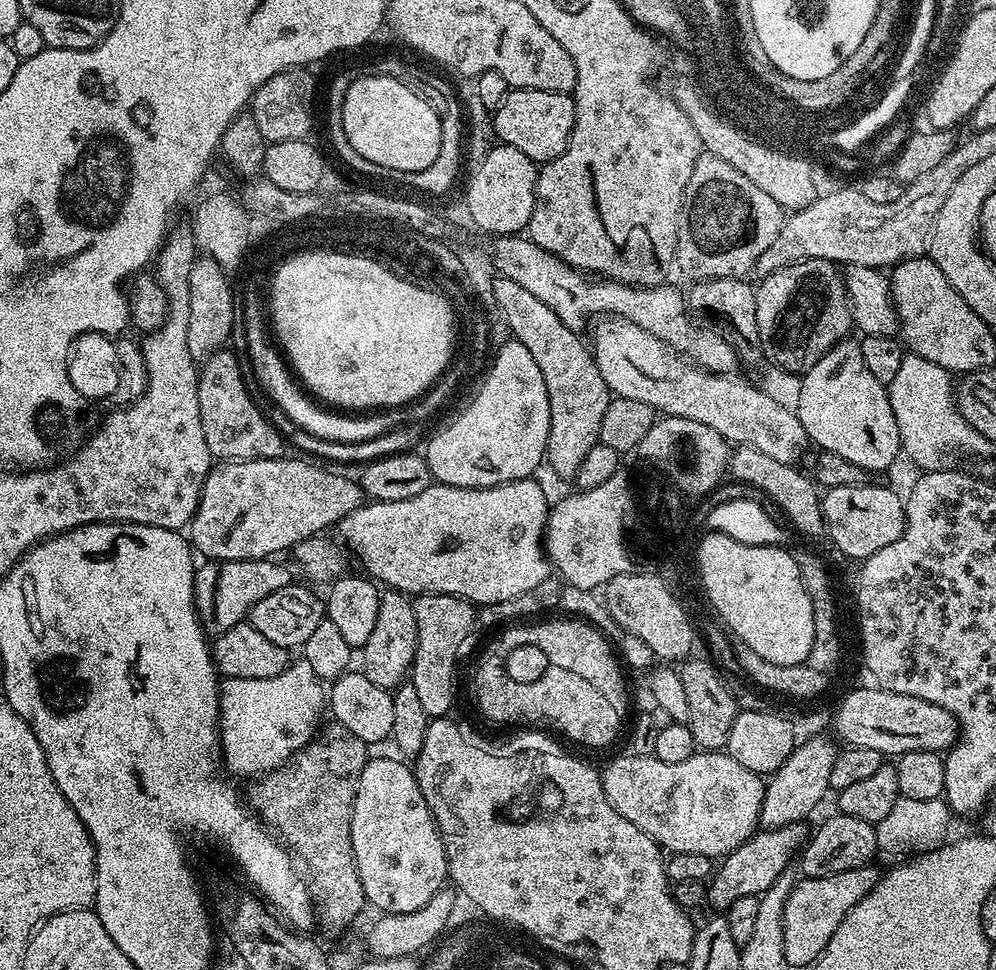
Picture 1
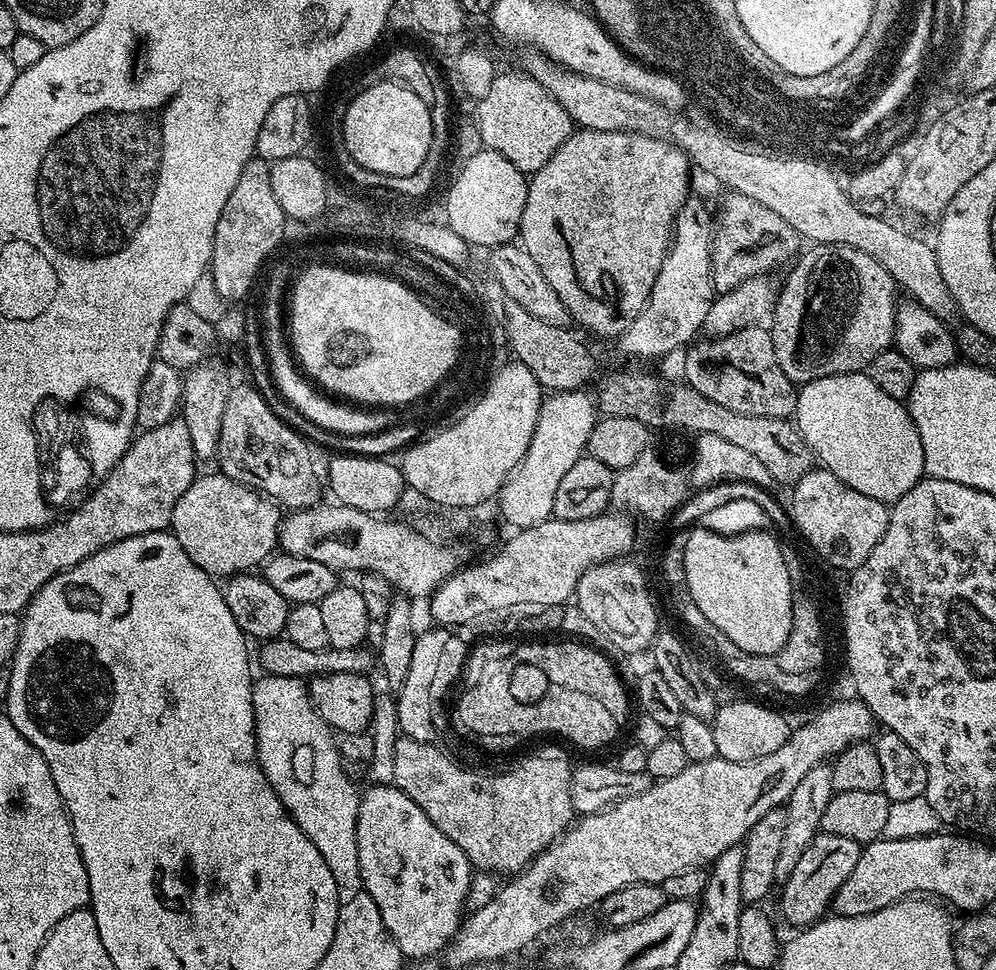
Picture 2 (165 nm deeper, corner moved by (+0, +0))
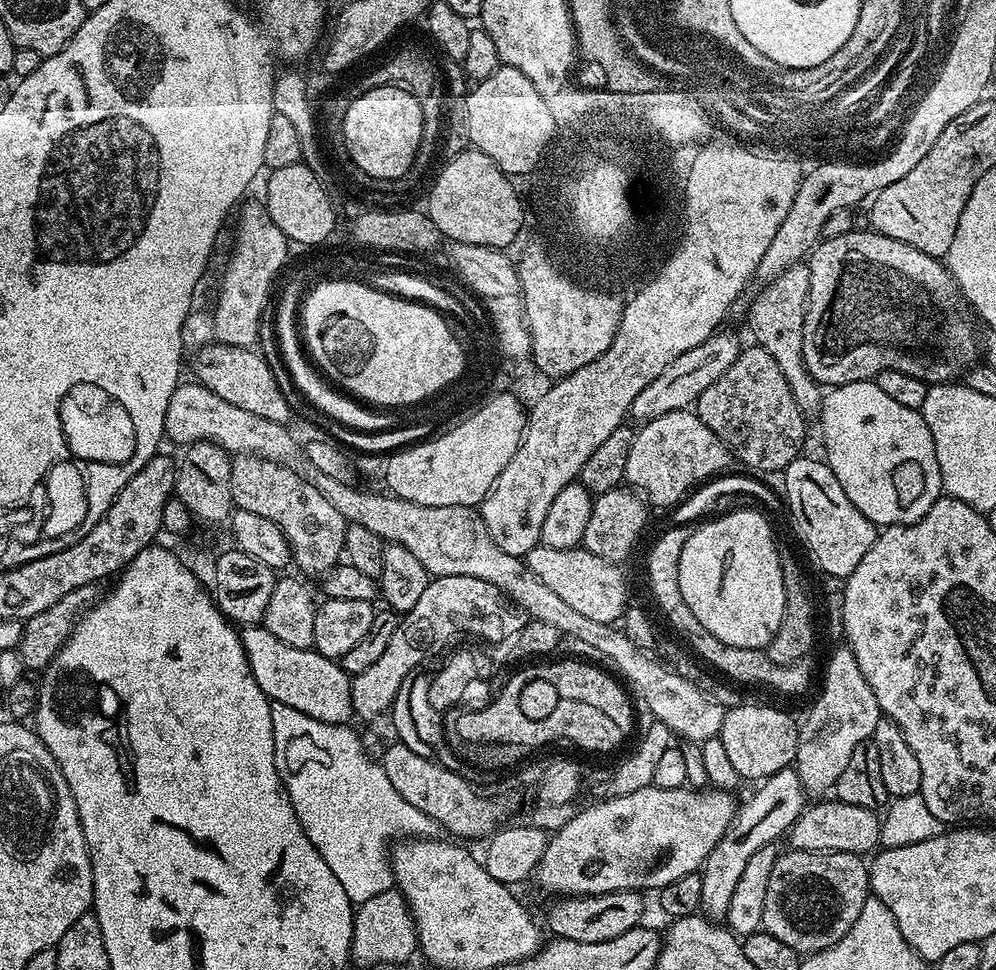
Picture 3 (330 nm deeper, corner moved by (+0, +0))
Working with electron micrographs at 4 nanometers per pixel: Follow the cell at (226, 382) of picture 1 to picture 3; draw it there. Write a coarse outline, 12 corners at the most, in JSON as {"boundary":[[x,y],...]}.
{"boundary":[[237,455],[236,508],[282,530],[303,575],[344,556],[342,514],[295,467]]}

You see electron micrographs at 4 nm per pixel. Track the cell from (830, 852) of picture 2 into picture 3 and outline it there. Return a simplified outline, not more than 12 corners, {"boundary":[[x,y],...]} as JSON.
{"boundary":[[854,852],[777,855],[763,931],[821,952],[858,922]]}

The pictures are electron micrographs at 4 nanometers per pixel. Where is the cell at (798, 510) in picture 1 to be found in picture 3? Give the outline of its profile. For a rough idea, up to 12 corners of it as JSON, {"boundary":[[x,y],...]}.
{"boundary":[[692,410],[645,420],[624,478],[653,509],[721,475],[728,447]]}

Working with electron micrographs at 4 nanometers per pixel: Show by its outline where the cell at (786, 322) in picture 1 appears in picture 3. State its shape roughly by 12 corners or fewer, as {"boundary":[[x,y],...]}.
{"boundary":[[867,231],[807,257],[821,386],[977,359],[937,257]]}

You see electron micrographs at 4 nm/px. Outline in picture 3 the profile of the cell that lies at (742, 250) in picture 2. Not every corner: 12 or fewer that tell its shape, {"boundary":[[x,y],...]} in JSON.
{"boundary":[[807,263],[752,300],[748,328],[782,370],[796,405],[815,413],[822,388],[802,358]]}

